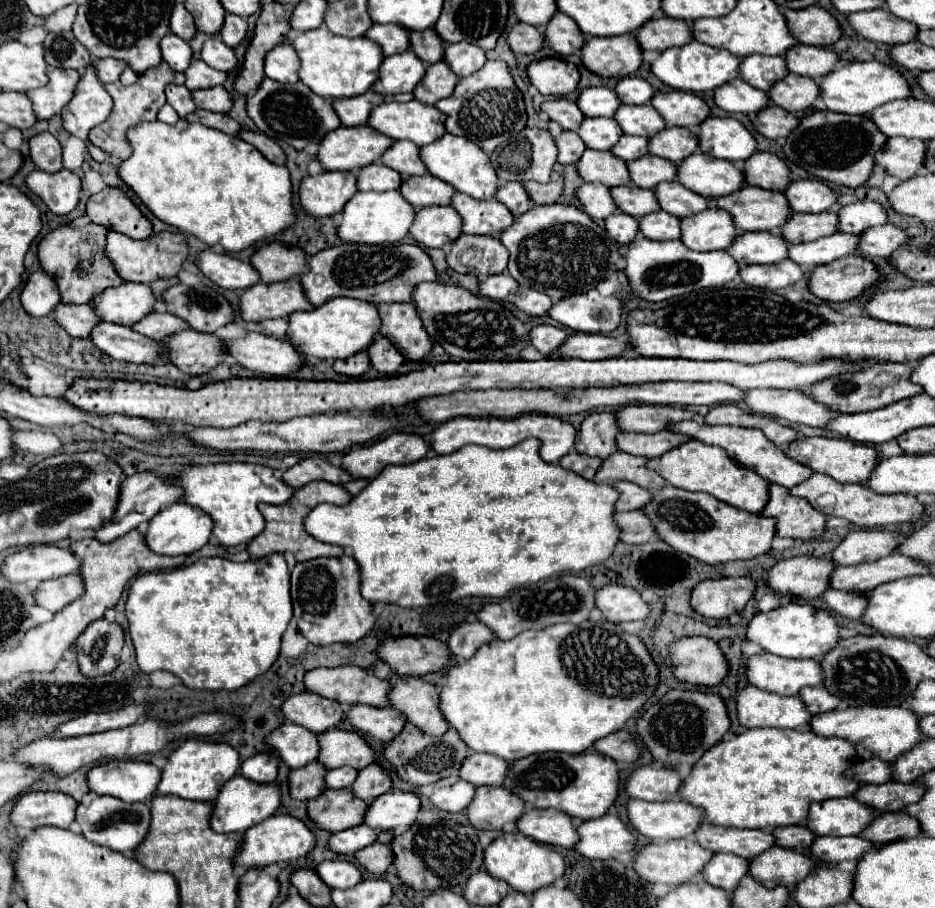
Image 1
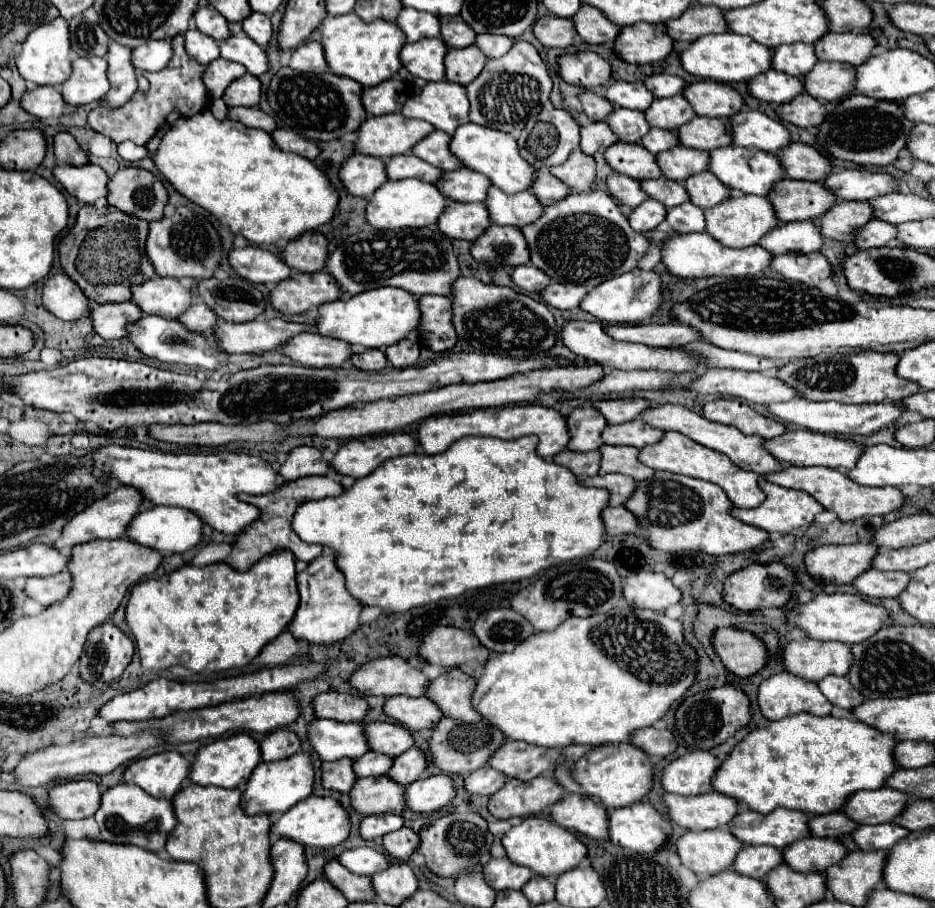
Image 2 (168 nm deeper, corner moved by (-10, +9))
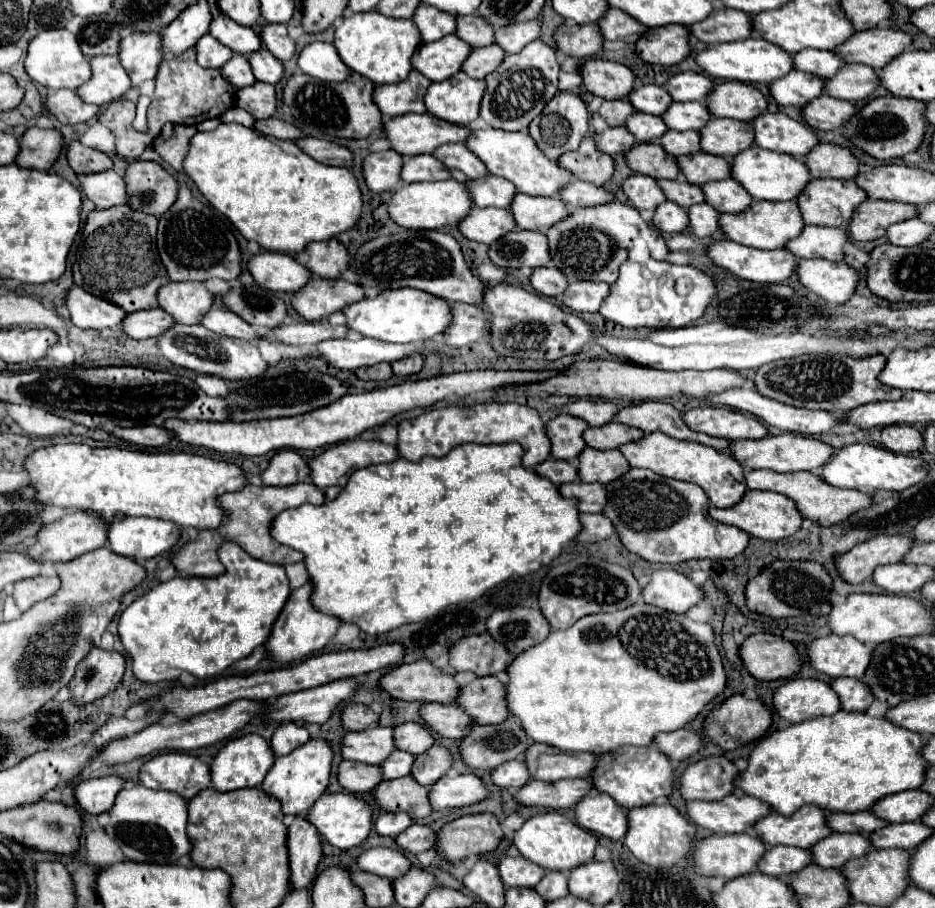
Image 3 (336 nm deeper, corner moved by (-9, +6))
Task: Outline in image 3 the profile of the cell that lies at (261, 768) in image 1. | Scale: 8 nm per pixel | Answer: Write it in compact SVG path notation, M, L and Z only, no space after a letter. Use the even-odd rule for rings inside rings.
M282 724L276 728L270 746L274 750L276 756L286 756L292 750L296 750L298 746L306 744L310 740L308 730L304 726L296 726L296 724Z

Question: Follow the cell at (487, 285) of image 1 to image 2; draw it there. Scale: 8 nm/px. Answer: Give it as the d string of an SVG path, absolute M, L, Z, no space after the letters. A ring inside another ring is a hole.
M519 265L513 269L511 279L517 283L519 289L525 293L541 293L549 285L549 275L545 275L541 269L533 265Z

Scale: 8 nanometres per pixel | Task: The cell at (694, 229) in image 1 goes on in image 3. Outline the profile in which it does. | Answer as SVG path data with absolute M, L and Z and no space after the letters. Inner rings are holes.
M752 202L750 210L742 210L742 214L720 214L720 230L726 234L726 238L752 248L762 250L774 250L784 248L784 244L790 238L796 238L802 228L802 216L796 202Z

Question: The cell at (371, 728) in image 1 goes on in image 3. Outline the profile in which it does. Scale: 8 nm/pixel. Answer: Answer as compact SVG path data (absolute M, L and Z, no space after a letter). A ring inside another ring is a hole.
M426 702L420 708L420 716L430 730L444 738L462 738L472 724L472 718L464 714L456 704Z

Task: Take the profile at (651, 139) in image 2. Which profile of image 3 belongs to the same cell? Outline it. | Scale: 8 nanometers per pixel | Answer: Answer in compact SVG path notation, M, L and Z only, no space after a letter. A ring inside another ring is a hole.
M668 130L660 138L660 146L666 148L666 152L670 152L672 156L694 154L700 150L698 132L672 132L672 130Z

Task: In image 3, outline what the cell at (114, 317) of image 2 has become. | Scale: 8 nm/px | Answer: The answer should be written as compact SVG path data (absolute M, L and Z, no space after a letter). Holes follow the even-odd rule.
M150 308L150 310L140 310L126 314L126 320L120 322L122 332L128 338L142 340L142 338L156 338L164 330L168 330L174 324L174 320L160 308Z

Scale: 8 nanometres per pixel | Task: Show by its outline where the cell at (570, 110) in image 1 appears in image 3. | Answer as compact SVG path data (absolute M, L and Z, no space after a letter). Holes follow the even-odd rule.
M604 100L598 108L598 114L608 122L608 126L622 126L624 120L634 112L636 110L630 106L628 100Z

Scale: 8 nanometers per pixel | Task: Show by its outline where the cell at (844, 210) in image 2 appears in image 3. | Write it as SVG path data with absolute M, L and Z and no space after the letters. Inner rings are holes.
M868 198L866 202L862 202L862 206L858 206L858 210L854 210L854 218L850 218L846 234L850 234L852 242L872 242L882 238L890 224L914 216L916 216L914 204Z

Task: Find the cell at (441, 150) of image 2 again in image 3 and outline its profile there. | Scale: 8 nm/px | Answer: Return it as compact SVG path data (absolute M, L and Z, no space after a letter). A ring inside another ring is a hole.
M462 142L438 146L438 150L434 150L432 154L434 154L434 158L438 158L444 164L446 170L460 170L466 174L468 180L488 174L486 166Z

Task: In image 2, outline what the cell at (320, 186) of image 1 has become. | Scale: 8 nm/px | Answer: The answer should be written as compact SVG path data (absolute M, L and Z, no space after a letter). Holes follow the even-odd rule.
M361 153L351 155L343 163L339 177L349 193L359 197L371 197L383 183L387 183L383 159Z

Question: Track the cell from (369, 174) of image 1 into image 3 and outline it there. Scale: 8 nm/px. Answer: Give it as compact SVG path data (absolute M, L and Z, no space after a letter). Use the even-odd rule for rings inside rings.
M432 154L404 158L400 178L404 182L436 182L436 180L444 180L444 178L454 178L456 182L466 182L466 176L462 172L442 170L442 164Z

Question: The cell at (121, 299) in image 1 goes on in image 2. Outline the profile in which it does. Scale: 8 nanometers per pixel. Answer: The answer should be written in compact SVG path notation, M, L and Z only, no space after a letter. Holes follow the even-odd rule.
M155 277L143 283L143 287L135 287L133 301L147 315L179 319L193 305L193 293L177 279Z

